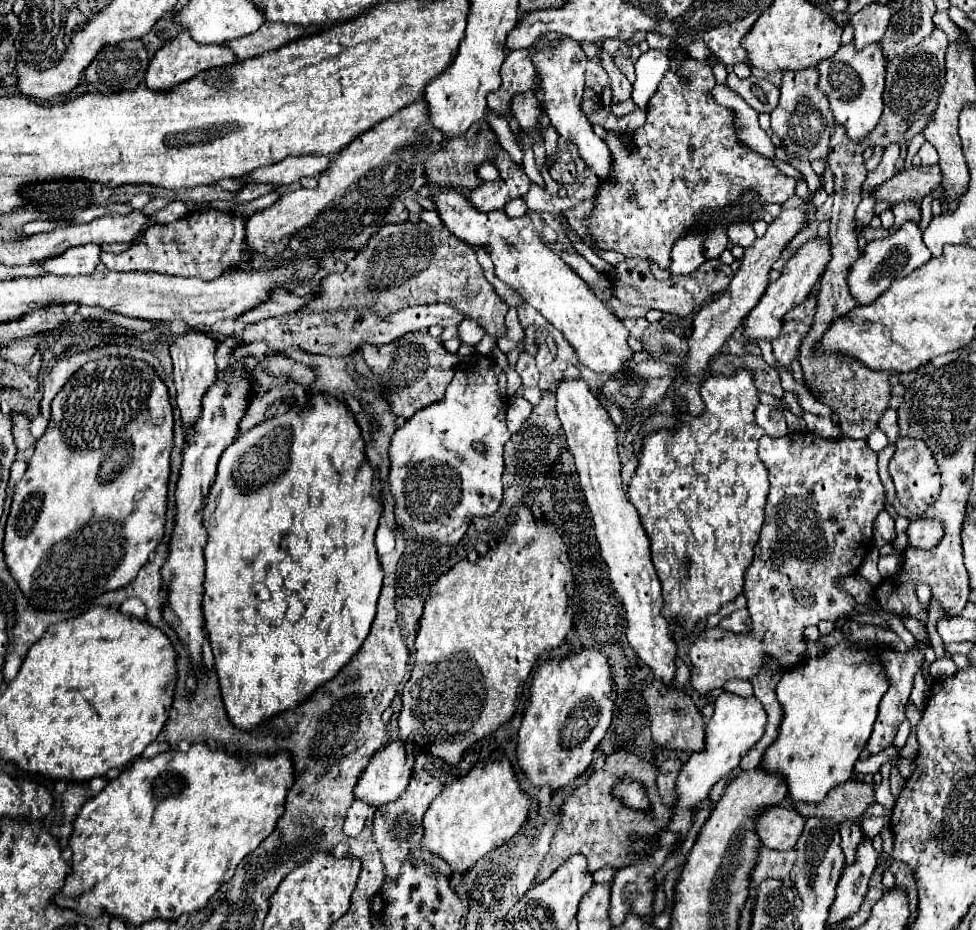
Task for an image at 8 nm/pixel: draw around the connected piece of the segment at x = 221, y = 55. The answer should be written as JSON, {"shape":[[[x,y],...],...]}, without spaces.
{"shape":[[[183,28],[173,40],[169,40],[165,46],[161,46],[157,50],[157,54],[151,58],[147,74],[145,74],[145,84],[151,90],[169,90],[173,86],[193,78],[195,74],[199,74],[203,70],[209,70],[209,68],[215,68],[215,66],[223,66],[223,64],[235,64],[235,62],[237,62],[237,56],[225,44],[223,46],[199,44],[199,42],[195,42],[191,38],[189,30]]]}

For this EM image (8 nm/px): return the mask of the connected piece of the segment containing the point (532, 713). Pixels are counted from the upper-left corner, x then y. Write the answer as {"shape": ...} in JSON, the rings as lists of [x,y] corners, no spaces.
{"shape":[[[579,650],[565,658],[549,658],[537,668],[517,746],[521,770],[533,786],[549,784],[557,792],[573,784],[589,768],[597,744],[611,726],[615,698],[609,656],[599,650]]]}

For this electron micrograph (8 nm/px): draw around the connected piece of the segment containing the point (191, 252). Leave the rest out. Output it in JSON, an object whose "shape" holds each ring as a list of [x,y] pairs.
{"shape":[[[201,208],[187,218],[179,218],[169,224],[153,224],[143,234],[141,242],[121,254],[101,254],[101,262],[113,272],[157,272],[169,276],[195,276],[201,280],[213,280],[249,262],[249,250],[245,242],[245,222],[237,222],[235,214],[219,212],[213,208]]]}

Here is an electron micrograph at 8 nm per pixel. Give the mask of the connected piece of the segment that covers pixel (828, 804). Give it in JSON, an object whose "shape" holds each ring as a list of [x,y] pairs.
{"shape":[[[849,780],[841,786],[835,786],[827,798],[819,804],[805,804],[805,802],[793,802],[791,806],[803,816],[803,818],[829,818],[833,822],[845,822],[859,818],[871,804],[875,804],[875,792],[873,784]]]}

